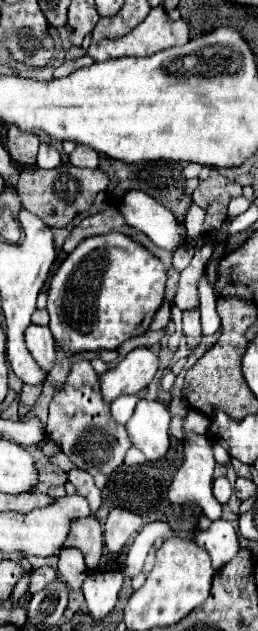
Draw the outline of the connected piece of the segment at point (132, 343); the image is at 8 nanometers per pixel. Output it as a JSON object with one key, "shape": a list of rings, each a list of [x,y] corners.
{"shape":[[[147,330],[143,336],[137,336],[137,338],[131,338],[131,340],[127,340],[127,342],[123,342],[121,344],[121,348],[117,350],[119,352],[119,356],[123,358],[125,354],[129,354],[131,350],[135,350],[135,348],[151,348],[151,346],[155,346],[155,344],[159,344],[161,340],[163,340],[163,336],[167,334],[167,330],[159,330],[159,332],[153,332],[153,330]]]}

